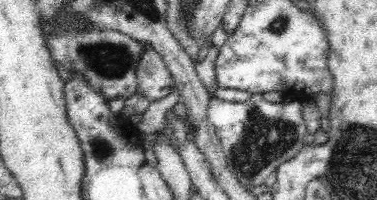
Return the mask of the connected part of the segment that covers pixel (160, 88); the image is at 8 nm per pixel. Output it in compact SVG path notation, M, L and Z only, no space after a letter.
M144 44L143 53L136 65L137 91L150 101L164 99L175 83L168 71L162 57L152 48L152 45Z

